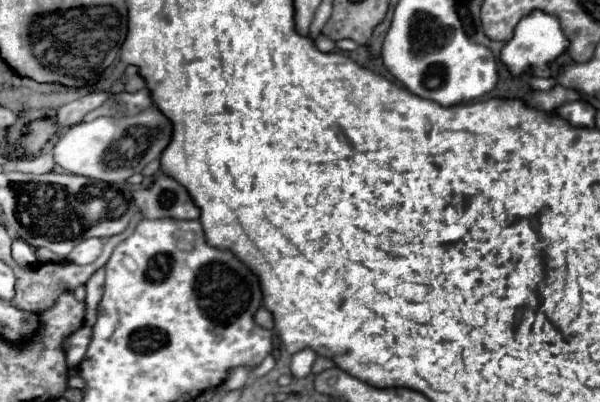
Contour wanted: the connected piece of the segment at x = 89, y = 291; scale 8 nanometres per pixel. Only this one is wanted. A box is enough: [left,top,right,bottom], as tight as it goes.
[86,267,104,325]

